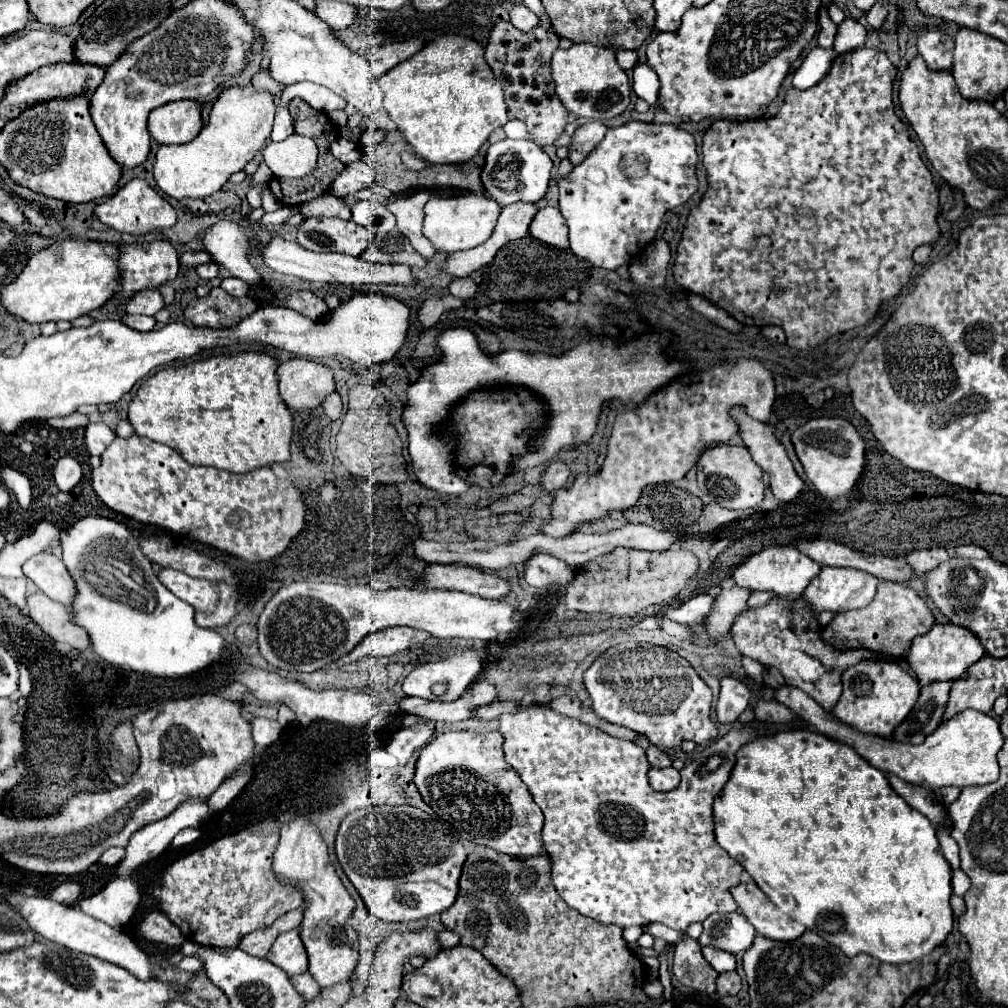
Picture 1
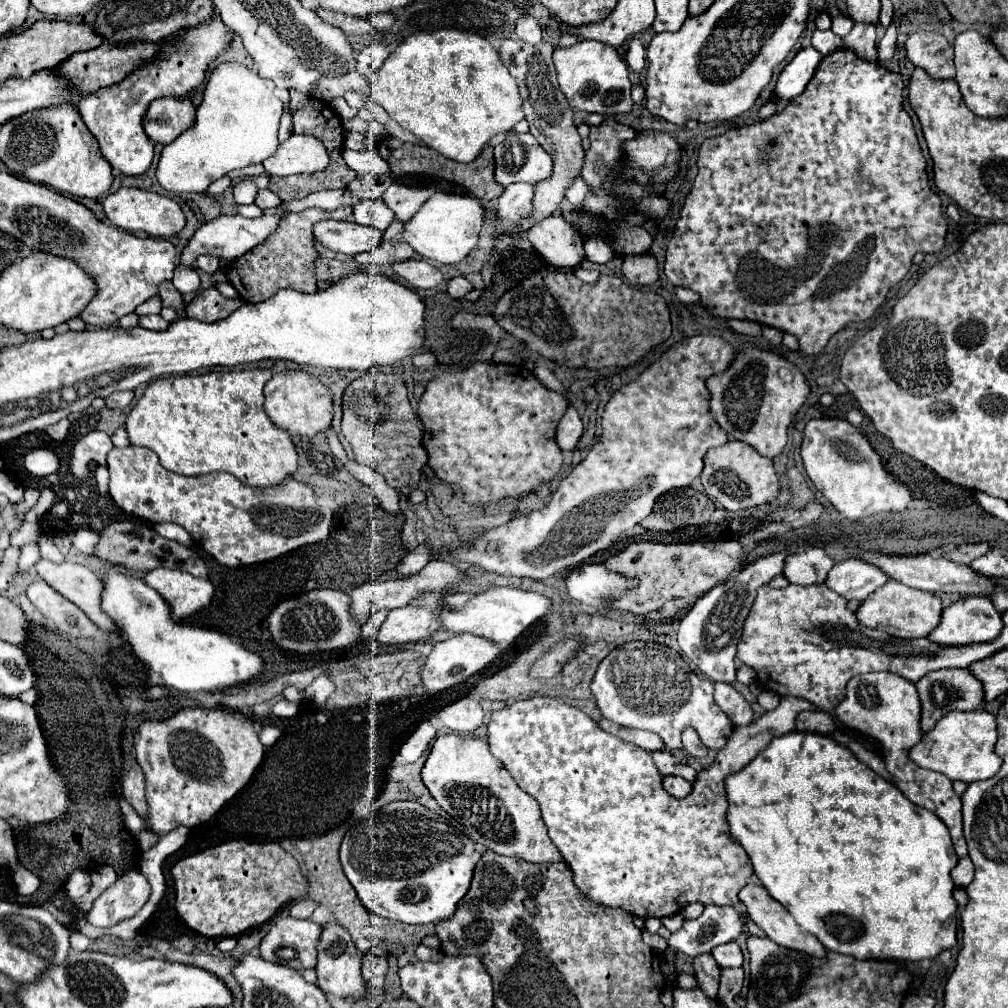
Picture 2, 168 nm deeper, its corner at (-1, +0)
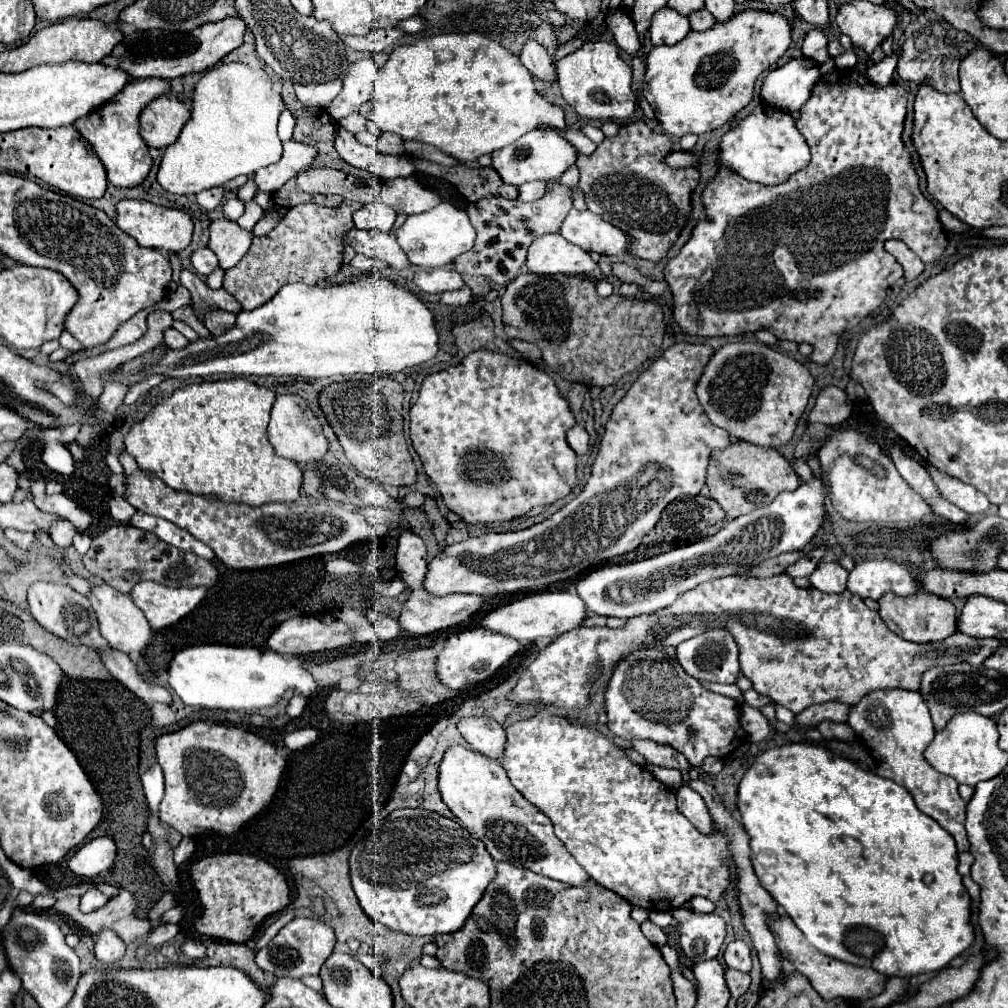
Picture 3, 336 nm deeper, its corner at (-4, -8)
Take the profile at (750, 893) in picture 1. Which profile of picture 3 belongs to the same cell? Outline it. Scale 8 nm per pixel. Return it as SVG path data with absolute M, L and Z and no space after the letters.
M782 916L778 920L770 920L770 930L774 932L774 938L776 938L776 944L780 948L780 954L786 960L792 962L792 966L796 968L796 972L800 972L802 976L806 976L810 980L810 984L814 986L814 990L818 990L818 994L824 1000L846 998L848 1002L854 1002L856 1004L856 1002L874 998L874 996L878 996L878 994L884 992L888 976L884 976L880 972L874 972L872 968L858 968L858 966L840 962L836 958L830 958L830 956L818 952L818 948L814 948L804 938L804 934L796 928L796 924L788 916Z

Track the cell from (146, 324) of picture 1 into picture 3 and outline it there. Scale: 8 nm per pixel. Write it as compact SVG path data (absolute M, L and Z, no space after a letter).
M168 328L168 330L164 332L164 342L166 342L166 346L172 348L172 350L182 350L182 348L186 348L186 346L190 344L190 340L184 338L184 336L182 336L178 330L174 330L174 328Z

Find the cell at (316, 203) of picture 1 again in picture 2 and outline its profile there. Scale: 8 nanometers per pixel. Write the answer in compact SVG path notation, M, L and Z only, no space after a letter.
M307 208L297 214L287 214L281 218L277 230L263 242L251 248L251 252L243 254L243 258L235 260L235 264L227 270L229 282L235 286L239 296L245 302L263 302L275 296L283 288L293 288L299 292L315 292L315 272L313 262L317 260L317 252L313 250L313 228L315 222L325 218L335 220L349 220L353 214L351 208L337 208L333 212L319 210L319 208Z

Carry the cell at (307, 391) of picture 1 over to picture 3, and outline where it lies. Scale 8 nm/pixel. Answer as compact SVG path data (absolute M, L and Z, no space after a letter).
M282 394L276 398L272 414L270 414L270 424L268 424L268 440L274 446L274 452L278 456L286 456L288 460L294 460L296 464L320 460L328 450L328 442L324 438L320 422L314 418L306 400L294 394Z

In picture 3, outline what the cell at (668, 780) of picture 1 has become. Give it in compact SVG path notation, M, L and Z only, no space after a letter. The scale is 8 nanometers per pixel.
M682 786L678 790L678 810L706 836L710 836L710 832L716 832L716 824L702 800L702 796L698 792L694 792L690 786Z

